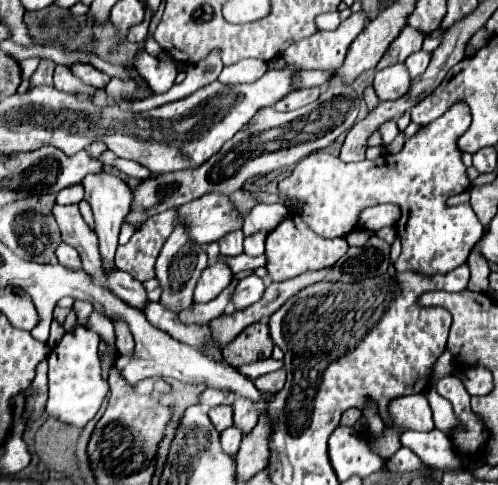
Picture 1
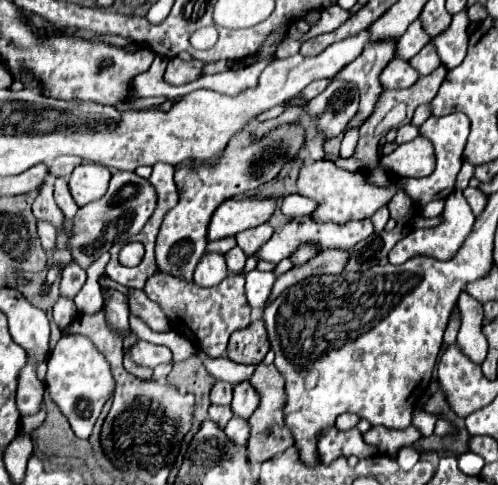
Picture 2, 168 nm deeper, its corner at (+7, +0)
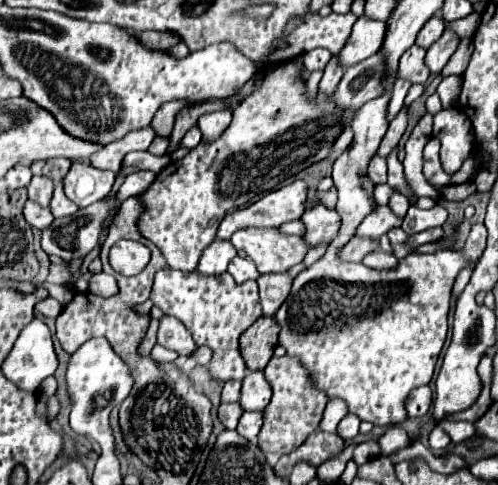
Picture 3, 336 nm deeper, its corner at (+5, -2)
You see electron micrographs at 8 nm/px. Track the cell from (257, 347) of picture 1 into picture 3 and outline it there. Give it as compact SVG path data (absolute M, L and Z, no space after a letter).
M262 316L240 338L240 352L248 370L264 370L278 344L280 326L274 318Z

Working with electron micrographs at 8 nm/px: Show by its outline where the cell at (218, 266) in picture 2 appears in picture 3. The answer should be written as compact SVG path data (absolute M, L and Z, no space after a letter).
M216 238L204 252L198 264L200 274L222 274L226 272L230 260L236 256L236 248L230 240Z

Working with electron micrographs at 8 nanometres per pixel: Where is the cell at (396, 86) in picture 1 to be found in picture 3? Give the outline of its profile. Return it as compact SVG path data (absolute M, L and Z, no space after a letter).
M416 44L410 50L406 50L400 58L398 76L406 78L414 84L424 84L430 76L430 70L424 64L424 56L426 56L426 48L420 48Z

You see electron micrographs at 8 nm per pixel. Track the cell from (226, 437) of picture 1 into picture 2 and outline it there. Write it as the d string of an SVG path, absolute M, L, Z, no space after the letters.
M234 416L234 418L226 424L224 432L226 432L226 436L228 436L234 444L244 446L246 440L248 440L248 432L250 432L250 428L248 428L248 422L246 422L246 420Z

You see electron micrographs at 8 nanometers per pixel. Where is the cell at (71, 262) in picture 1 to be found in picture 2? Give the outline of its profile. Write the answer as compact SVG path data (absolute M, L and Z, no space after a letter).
M38 222L38 236L42 240L42 248L48 254L54 254L56 250L56 230L48 222Z

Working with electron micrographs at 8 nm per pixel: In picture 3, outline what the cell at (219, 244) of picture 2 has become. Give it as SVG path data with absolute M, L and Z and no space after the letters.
M242 228L230 242L256 262L260 274L288 272L310 250L300 236L288 236L274 228Z

